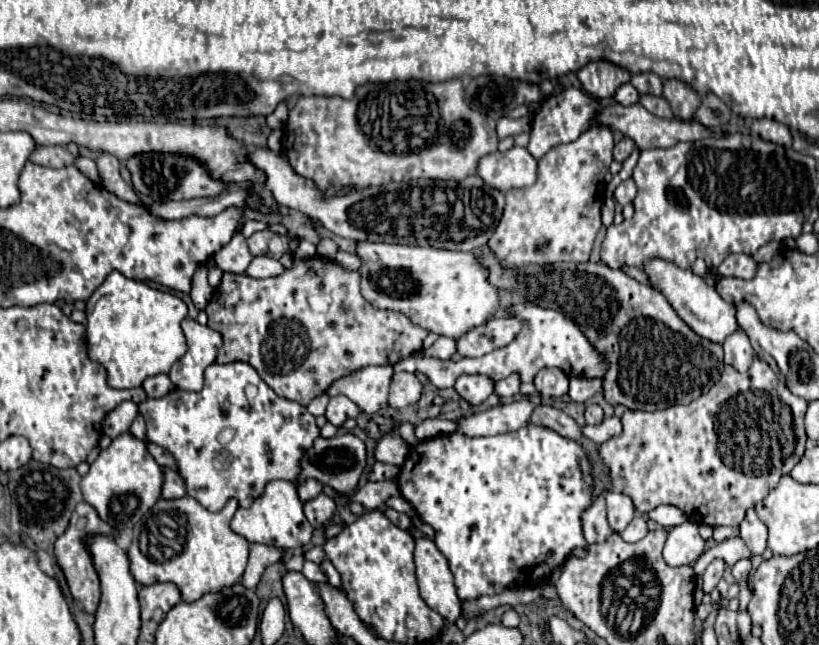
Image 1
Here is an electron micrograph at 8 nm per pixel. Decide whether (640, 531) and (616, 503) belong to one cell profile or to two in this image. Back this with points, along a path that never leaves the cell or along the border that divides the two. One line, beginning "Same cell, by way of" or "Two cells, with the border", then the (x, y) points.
Two cells, with the border (620, 534), (625, 532), (627, 525), (629, 525), (629, 523), (631, 523), (631, 521), (636, 517), (637, 513)

